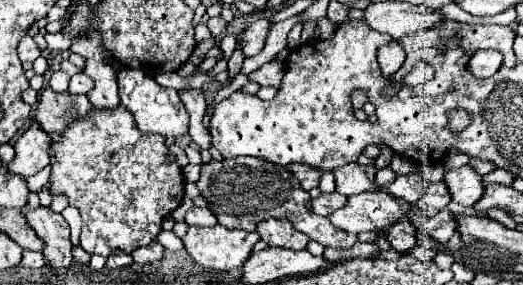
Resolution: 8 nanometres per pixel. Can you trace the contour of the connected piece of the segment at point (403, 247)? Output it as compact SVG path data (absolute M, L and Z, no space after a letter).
M396 222L394 226L388 228L386 238L396 252L404 254L404 252L412 250L416 244L416 228L410 222Z

